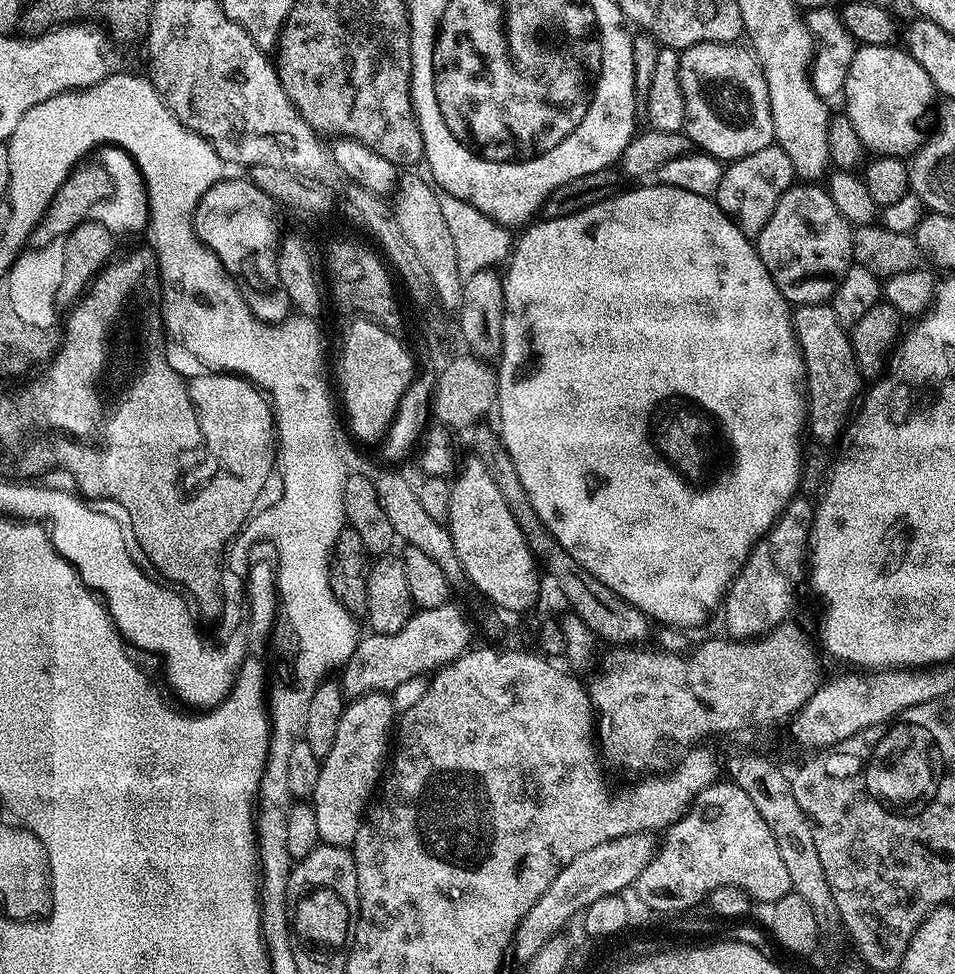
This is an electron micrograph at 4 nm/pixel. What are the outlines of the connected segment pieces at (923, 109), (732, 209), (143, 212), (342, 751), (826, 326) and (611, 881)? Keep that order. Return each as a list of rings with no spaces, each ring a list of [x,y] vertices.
[[[865,44],[855,49],[843,98],[843,111],[854,122],[854,130],[858,130],[858,138],[862,138],[869,153],[908,158],[923,147],[930,135],[927,116],[938,93],[930,74],[903,47]]]
[[[779,146],[766,150],[757,150],[754,154],[746,154],[741,160],[733,160],[725,167],[722,178],[718,182],[718,190],[714,197],[716,204],[749,238],[759,236],[762,226],[770,222],[770,214],[774,214],[774,206],[778,206],[778,198],[794,183],[794,173],[790,158]]]
[[[99,147],[88,159],[69,173],[56,192],[60,198],[90,196],[87,218],[106,226],[114,236],[125,231],[128,234],[142,232],[148,225],[148,190],[140,168],[123,148]]]
[[[371,692],[365,696],[355,697],[345,707],[342,714],[342,722],[338,722],[338,735],[334,738],[334,747],[330,750],[330,754],[326,754],[326,758],[320,761],[318,786],[314,786],[314,794],[310,797],[314,818],[318,818],[320,843],[333,844],[339,848],[348,848],[354,842],[354,838],[360,829],[360,824],[364,821],[366,809],[369,807],[370,801],[381,783],[382,773],[385,771],[386,761],[390,756],[390,741],[394,736],[394,721],[397,716],[398,709],[393,697],[386,692]]]
[[[828,302],[799,305],[792,313],[792,328],[804,356],[806,428],[815,443],[831,446],[835,440],[837,443],[843,437],[850,413],[862,396],[862,377],[852,341],[845,325],[841,324],[838,314],[834,314],[832,305]]]
[[[650,832],[620,835],[616,839],[598,843],[590,850],[578,854],[555,876],[554,882],[542,897],[520,919],[514,941],[515,951],[531,954],[559,930],[563,930],[572,914],[586,909],[604,895],[617,894],[629,889],[646,864],[653,859],[657,849],[657,837]]]

